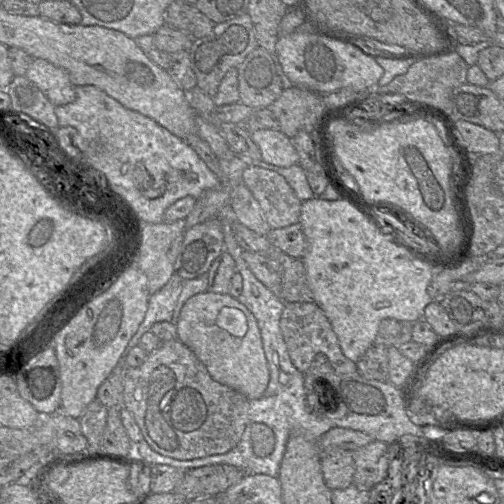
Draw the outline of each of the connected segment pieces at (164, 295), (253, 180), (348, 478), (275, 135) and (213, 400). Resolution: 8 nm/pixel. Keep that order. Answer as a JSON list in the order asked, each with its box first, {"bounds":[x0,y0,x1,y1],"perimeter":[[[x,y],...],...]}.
[{"bounds":[121,273,185,364],"perimeter":[[[173,273],[173,275],[170,277],[170,279],[168,280],[168,282],[156,293],[151,294],[149,296],[149,300],[148,300],[148,308],[145,314],[145,317],[142,321],[142,323],[139,325],[138,330],[136,331],[136,333],[132,336],[132,338],[129,340],[122,356],[121,356],[121,361],[125,364],[125,358],[128,355],[128,353],[130,352],[130,350],[135,347],[138,346],[139,344],[139,340],[142,337],[142,335],[148,331],[150,331],[152,325],[156,322],[161,322],[161,321],[168,321],[171,322],[174,325],[177,325],[178,323],[178,319],[180,316],[180,312],[182,310],[183,305],[185,304],[184,302],[181,303],[180,305],[180,309],[179,309],[179,313],[176,319],[172,320],[173,317],[173,313],[174,313],[174,309],[176,307],[178,298],[182,292],[182,289],[184,287],[184,279],[181,278],[177,273]]]},{"bounds":[242,165,302,229],"perimeter":[[[249,165],[243,172],[242,181],[258,201],[271,229],[299,223],[302,201],[283,176]]]},{"bounds":[321,449,355,490],"perimeter":[[[323,449],[321,469],[324,481],[331,490],[347,488],[352,484],[355,473],[353,451]]]},{"bounds":[250,130,299,168],"perimeter":[[[256,130],[250,136],[258,146],[264,162],[282,168],[288,168],[299,163],[299,155],[292,139],[280,130]]]},{"bounds":[122,339,250,460],"perimeter":[[[179,339],[162,341],[161,347],[148,353],[146,360],[141,366],[135,368],[127,367],[124,371],[122,406],[132,413],[142,432],[143,438],[154,451],[163,456],[178,460],[191,460],[216,454],[224,454],[233,449],[241,440],[241,437],[247,427],[250,409],[249,401],[250,400],[248,400],[240,392],[215,381],[209,374],[205,365],[197,358],[193,351],[185,346]]]}]

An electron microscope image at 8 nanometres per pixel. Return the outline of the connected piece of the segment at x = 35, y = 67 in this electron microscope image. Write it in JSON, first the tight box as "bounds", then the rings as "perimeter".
{"bounds":[25,59,76,106],"perimeter":[[[34,59],[25,76],[55,106],[66,105],[76,98],[76,86],[72,84],[67,71],[44,59]]]}

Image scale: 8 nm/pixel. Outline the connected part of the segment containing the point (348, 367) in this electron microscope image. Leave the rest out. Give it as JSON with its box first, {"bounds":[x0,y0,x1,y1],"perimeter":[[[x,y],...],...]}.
{"bounds":[280,302,357,374],"perimeter":[[[293,302],[286,303],[280,319],[280,327],[284,336],[287,350],[293,365],[303,374],[309,369],[315,356],[322,353],[327,356],[332,367],[337,373],[348,374],[357,371],[356,363],[347,358],[338,343],[337,335],[335,334],[331,323],[315,302]]]}

